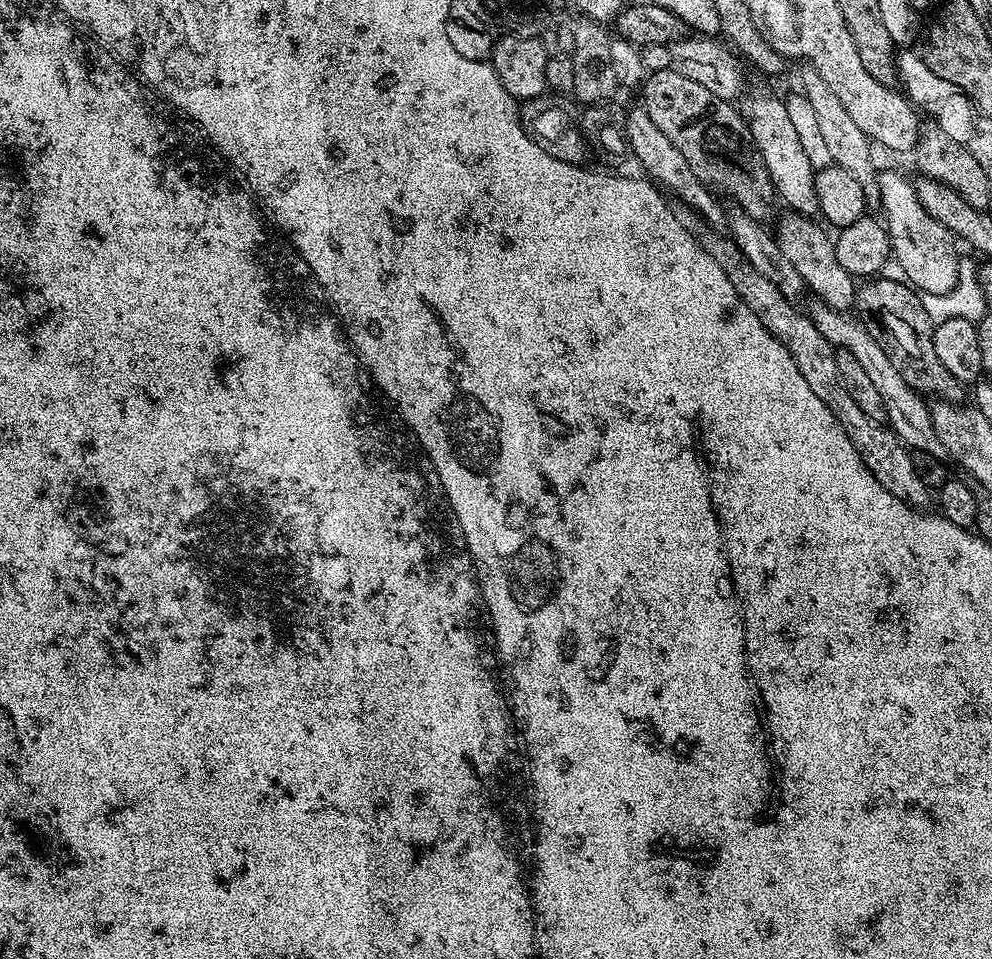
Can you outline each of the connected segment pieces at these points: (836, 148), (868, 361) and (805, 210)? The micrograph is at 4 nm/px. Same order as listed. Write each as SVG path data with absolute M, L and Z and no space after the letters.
M807 66L801 67L801 69L800 84L804 87L802 96L803 99L810 102L810 107L814 109L814 119L817 120L818 130L822 133L822 139L825 140L826 147L830 150L832 164L837 168L850 170L850 174L854 174L854 178L858 178L858 182L864 184L864 197L867 200L879 201L880 191L876 185L878 168L872 165L873 141L869 140L866 134L862 134L860 127L854 123L854 118L850 118L850 114L846 114L846 106L842 106L838 94L834 94L834 90L830 90L830 86L826 86L822 74L818 74L818 70Z
M819 302L813 304L810 317L816 324L818 334L822 334L822 338L826 338L826 342L830 342L833 348L850 350L850 354L854 354L855 360L858 361L858 366L862 366L862 370L866 370L866 375L870 377L870 383L877 388L878 394L882 394L882 406L887 427L891 428L896 433L896 437L909 449L943 457L945 450L942 442L938 440L938 434L934 432L929 401L921 393L915 392L906 382L906 378L902 378L902 374L898 374L898 370L894 370L894 362L890 362L890 358L886 358L882 346L878 346L878 342L874 342L874 338L870 338L870 334L865 330L863 324L853 319L848 312L839 312L837 308L832 308L828 304Z
M756 96L748 104L748 109L743 109L742 115L748 122L748 129L756 149L762 154L766 170L770 174L774 185L774 192L788 203L791 211L801 214L812 214L817 211L816 181L814 169L810 158L802 150L802 141L794 130L790 119L790 110L787 103L776 96Z

